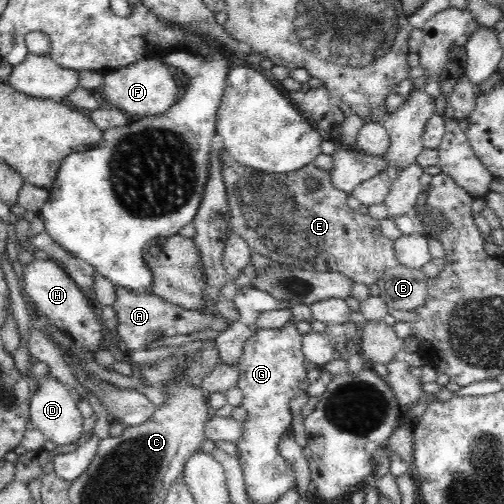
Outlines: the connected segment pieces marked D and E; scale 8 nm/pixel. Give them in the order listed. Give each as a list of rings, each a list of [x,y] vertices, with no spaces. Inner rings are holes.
[[[51,375],[42,376],[37,380],[39,387],[31,396],[29,404],[30,418],[37,428],[44,434],[46,440],[52,440],[56,446],[72,444],[80,439],[82,434],[82,414],[76,405],[76,401],[70,397],[70,389],[66,384],[62,384],[59,380]]]
[[[219,150],[222,174],[228,192],[228,207],[232,210],[231,232],[240,236],[252,252],[259,253],[288,268],[312,269],[320,272],[340,272],[348,276],[353,283],[366,284],[375,288],[377,280],[384,271],[399,266],[394,241],[383,236],[380,221],[361,214],[360,210],[351,210],[347,204],[348,193],[332,185],[332,170],[318,169],[314,163],[306,164],[298,171],[288,173],[266,173],[241,166],[228,151]],[[318,178],[320,190],[311,192],[307,181]]]

